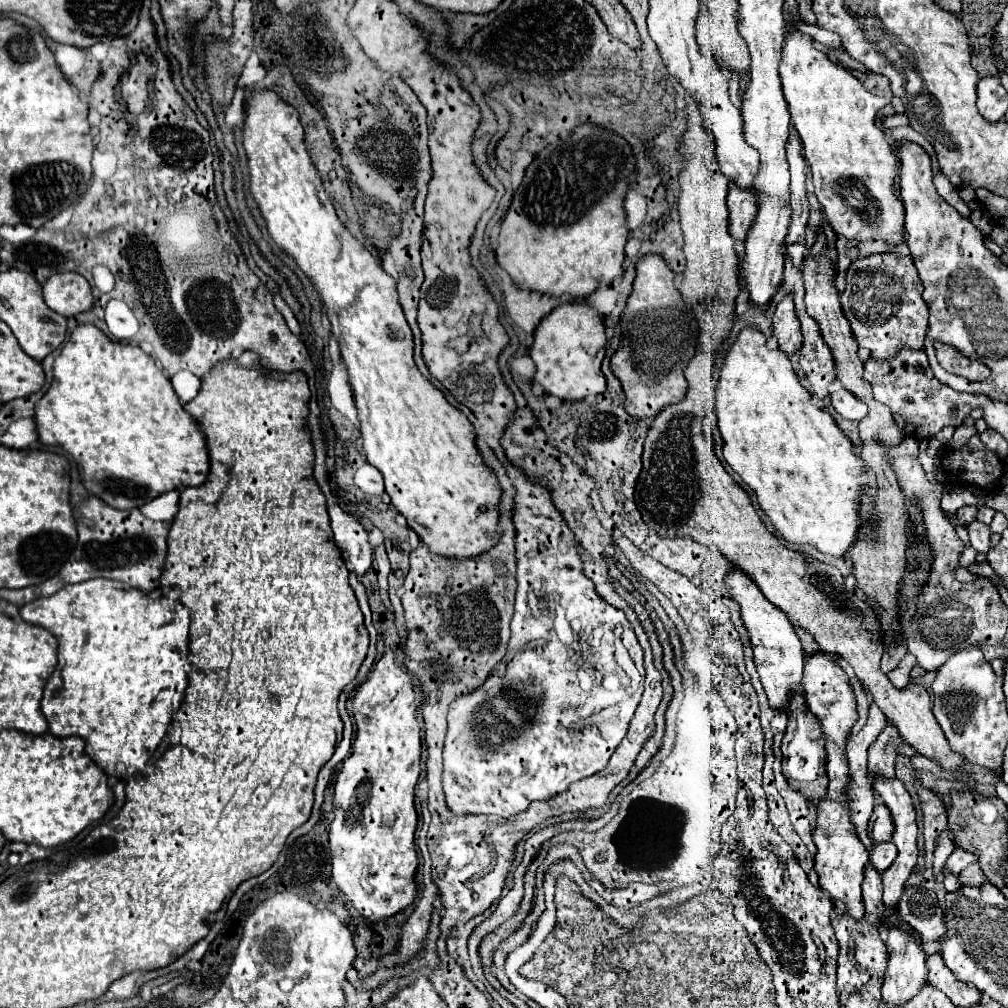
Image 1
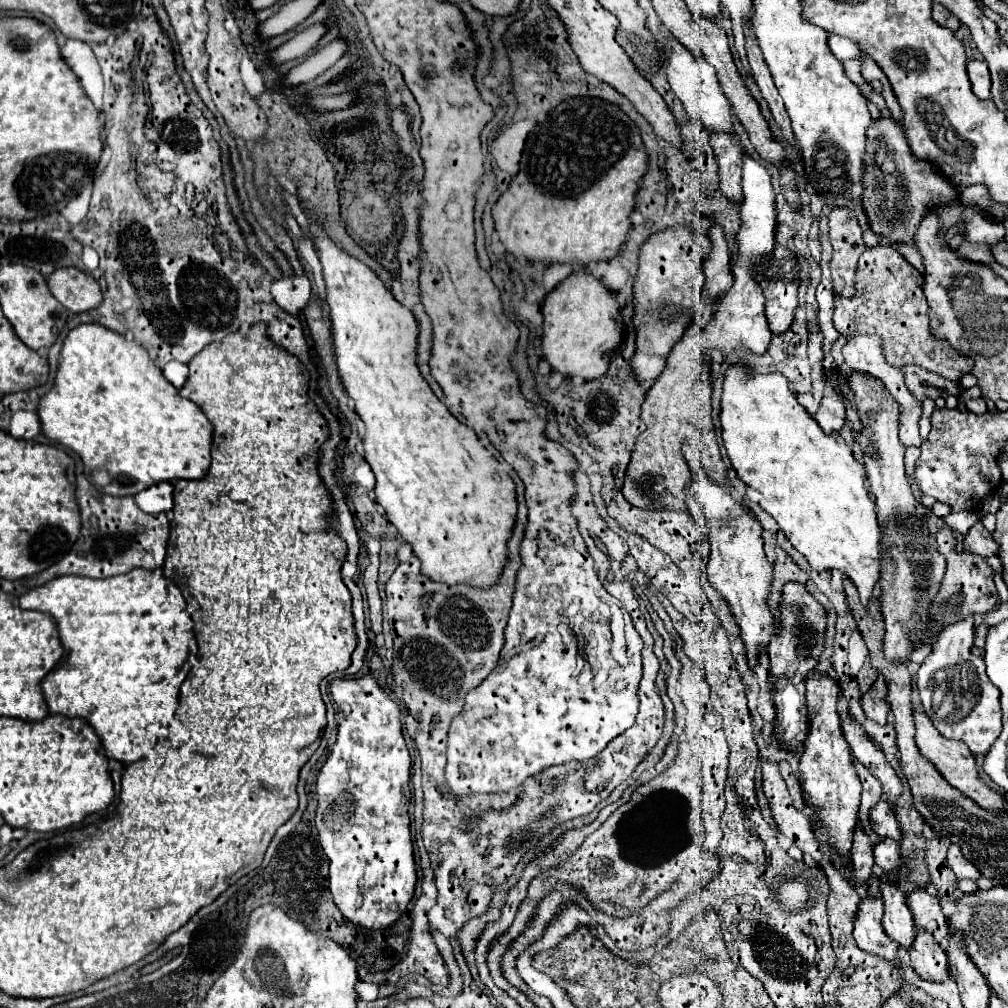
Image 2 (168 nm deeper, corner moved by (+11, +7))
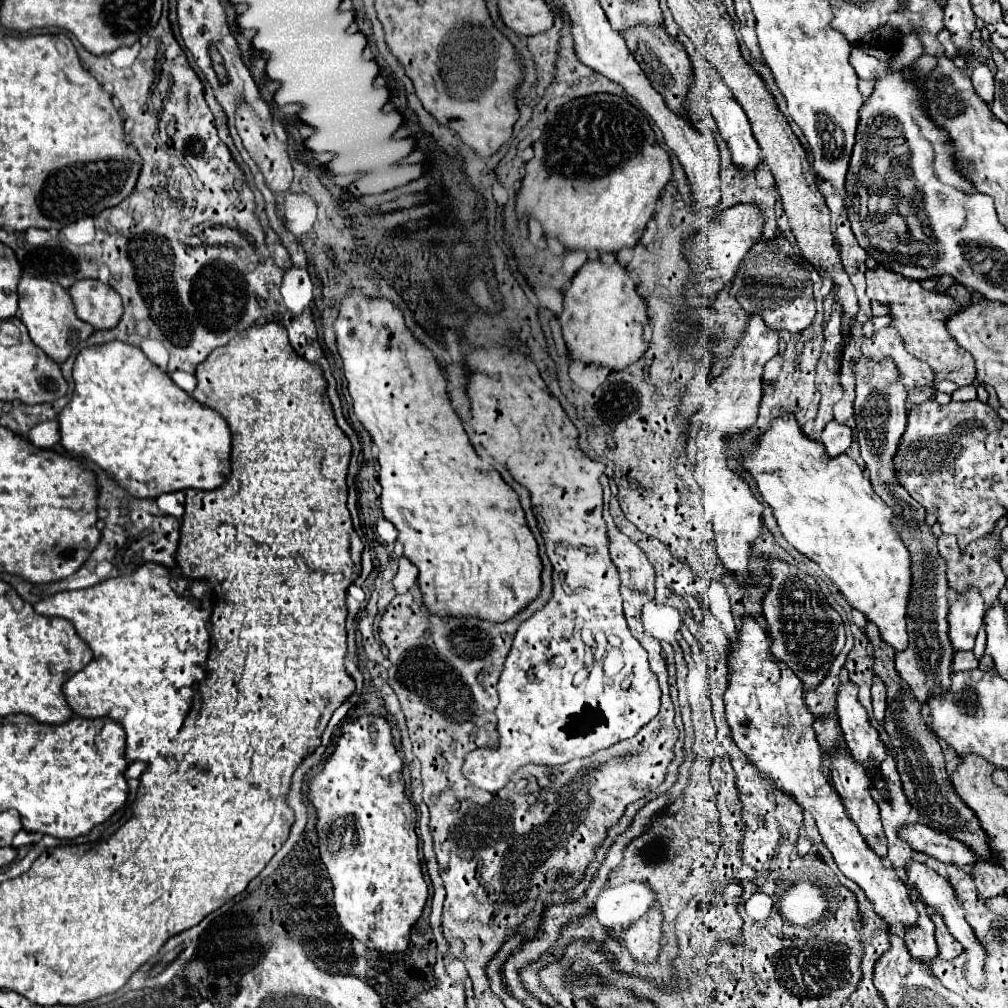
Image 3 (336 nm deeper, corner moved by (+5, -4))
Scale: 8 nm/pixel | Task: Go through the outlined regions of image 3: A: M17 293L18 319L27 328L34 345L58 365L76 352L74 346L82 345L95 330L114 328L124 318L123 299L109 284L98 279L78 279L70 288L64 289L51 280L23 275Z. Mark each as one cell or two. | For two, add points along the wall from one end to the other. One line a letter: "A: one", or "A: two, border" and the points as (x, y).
A: two, border (67, 289), (66, 291), (75, 313), (95, 329)

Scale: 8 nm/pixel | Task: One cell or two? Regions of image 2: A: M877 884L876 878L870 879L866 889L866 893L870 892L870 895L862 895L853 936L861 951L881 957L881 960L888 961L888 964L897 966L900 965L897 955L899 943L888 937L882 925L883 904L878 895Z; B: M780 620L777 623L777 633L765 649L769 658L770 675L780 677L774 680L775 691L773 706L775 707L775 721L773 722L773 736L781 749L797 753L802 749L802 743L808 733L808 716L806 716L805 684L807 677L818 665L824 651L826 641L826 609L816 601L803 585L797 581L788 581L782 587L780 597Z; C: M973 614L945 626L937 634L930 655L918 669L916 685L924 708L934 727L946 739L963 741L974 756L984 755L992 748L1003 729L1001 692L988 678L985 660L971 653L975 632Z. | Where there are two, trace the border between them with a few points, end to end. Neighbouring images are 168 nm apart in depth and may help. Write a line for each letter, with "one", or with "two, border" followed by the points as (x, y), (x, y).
A: one
B: one
C: one

